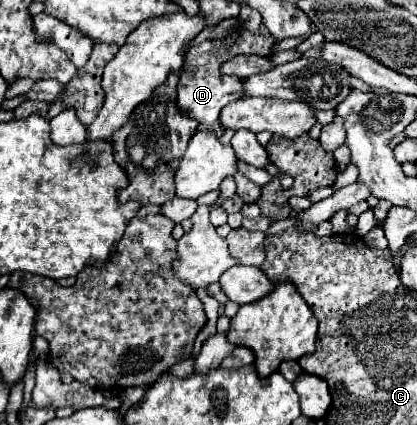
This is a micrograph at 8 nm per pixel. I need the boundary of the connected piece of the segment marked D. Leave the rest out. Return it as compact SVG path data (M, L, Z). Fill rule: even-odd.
M261 23L257 33L247 31L245 27L235 29L233 33L229 33L223 39L217 41L205 41L197 47L191 47L187 57L185 57L185 71L181 75L181 81L177 85L177 105L179 109L183 109L189 117L195 117L201 125L199 129L203 131L211 131L217 137L221 137L225 133L221 121L219 121L219 113L221 109L231 103L241 99L243 93L243 79L235 77L235 75L221 75L221 65L225 61L229 61L235 55L259 55L259 57L271 57L273 55L273 47L275 47L275 39L271 37L271 33L267 33L267 27Z

